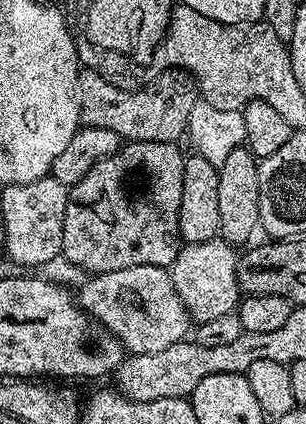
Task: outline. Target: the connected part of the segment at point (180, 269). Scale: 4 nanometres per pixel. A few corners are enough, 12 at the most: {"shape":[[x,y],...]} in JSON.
{"shape":[[182,244],[168,271],[191,321],[237,309],[235,245]]}

